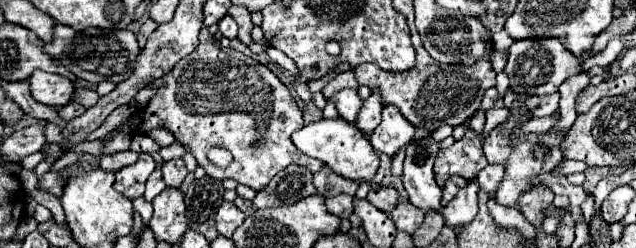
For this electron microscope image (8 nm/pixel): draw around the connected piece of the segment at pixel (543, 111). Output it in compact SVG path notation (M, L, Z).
M558 92L550 94L550 96L530 96L526 98L526 108L534 114L534 116L550 116L552 112L558 110Z

